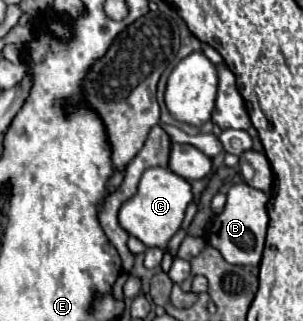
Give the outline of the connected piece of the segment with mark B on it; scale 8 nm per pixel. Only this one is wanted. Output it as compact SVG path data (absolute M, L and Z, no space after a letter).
M240 182L228 190L226 206L220 214L212 218L206 240L222 254L226 262L238 266L258 266L262 260L266 228L268 228L268 196L262 190L256 190L246 182Z

